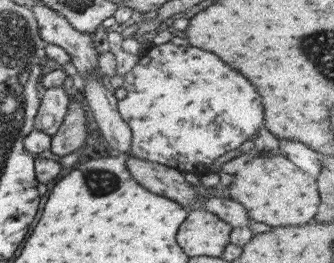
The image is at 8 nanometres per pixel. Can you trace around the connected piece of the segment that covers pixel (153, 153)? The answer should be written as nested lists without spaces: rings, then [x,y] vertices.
[[[171,42],[152,45],[132,70],[123,75],[123,80],[126,96],[116,102],[116,110],[130,129],[131,155],[146,162],[158,163],[182,173],[192,172],[196,176],[218,172],[229,157],[236,158],[233,150],[264,125],[262,99],[250,81],[216,55],[190,45],[174,45]]]

